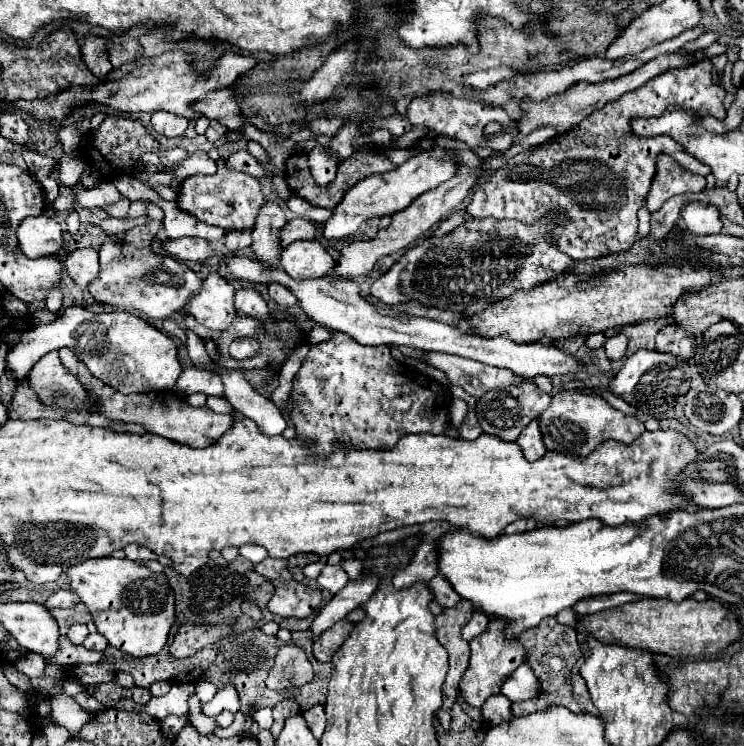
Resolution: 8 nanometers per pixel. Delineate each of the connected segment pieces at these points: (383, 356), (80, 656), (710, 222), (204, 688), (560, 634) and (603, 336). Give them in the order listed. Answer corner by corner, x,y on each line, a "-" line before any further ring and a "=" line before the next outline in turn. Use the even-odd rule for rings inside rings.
335,332
329,342
319,342
319,344
311,346
307,358
301,364
301,370
295,374
293,388
289,392
289,416
291,416
293,424
295,424
297,438
299,440
307,440
307,444
311,446
311,452
317,458
327,458
327,456
331,456
339,448
359,448
359,450
363,450
363,448
373,448
373,450
377,450
377,448
393,448
407,434
421,434
421,432
427,432
427,434
445,434
451,428
449,400
451,400
451,392
447,388
439,386
439,382
435,382
433,378
429,378
425,374
419,374
419,372
403,366
401,362
397,362
389,354
389,346
363,346
363,344
351,340
349,336
343,336
343,334
=
59,636
59,648
49,662
59,666
71,666
71,664
93,664
99,660
103,660
101,652
91,652
83,646
75,646
69,642
67,636
=
703,202
687,204
681,212
681,218
683,218
683,224
687,226
687,230
695,236
719,234
723,228
719,210
711,208
711,204
703,204
=
198,682
195,685
194,694
202,701
206,702
206,699
213,697
217,691
216,686
209,684
208,682
=
545,620
543,624
523,632
523,636
519,636
519,642
527,652
529,666
535,670
535,676
541,682
541,690
539,690
539,696
535,696
533,700
515,702
513,704
513,714
521,716
521,714
531,714
531,712
543,712
543,710
549,710
549,706
553,706
553,704
567,706
569,710
579,712
581,708
573,700
573,692
571,692
571,668
583,656
575,630
569,628
569,626
559,624
557,620
-
547,698
549,698
549,702
547,702
=
619,326
617,328
611,328
611,330
605,330
605,332
591,334
591,336
587,336
587,346
589,348
599,348
599,346
603,346
607,342
607,338
613,338
617,334
621,334
621,328

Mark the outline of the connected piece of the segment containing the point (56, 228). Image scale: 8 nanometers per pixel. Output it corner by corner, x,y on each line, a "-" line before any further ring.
45,214
29,216
17,226
17,242
27,258
51,256
63,246
63,230
57,220

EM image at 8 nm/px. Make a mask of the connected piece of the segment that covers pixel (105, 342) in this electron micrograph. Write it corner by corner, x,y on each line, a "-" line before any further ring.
67,306
55,322
23,332
21,342
9,348
7,368
13,370
17,380
23,380
45,352
59,350
61,346
71,348
95,378
123,394
171,390
181,374
175,342
149,322
127,312
95,314
83,306

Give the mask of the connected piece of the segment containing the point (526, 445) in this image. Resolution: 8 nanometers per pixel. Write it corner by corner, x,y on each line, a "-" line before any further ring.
531,420
527,424
527,428
521,432
521,436
517,438
517,444
521,446
523,454
527,456
527,460
539,460
547,450
545,450
545,444
543,444
543,438
541,438
541,432
539,432
539,424
537,420

